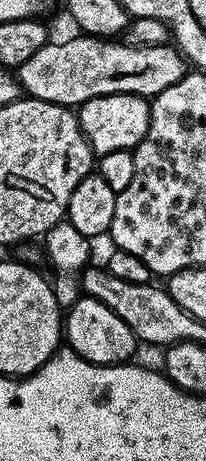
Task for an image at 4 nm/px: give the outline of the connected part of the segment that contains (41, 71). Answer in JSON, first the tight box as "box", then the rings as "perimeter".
{"box":[16,34,188,106],"perimeter":[[[77,34],[71,40],[62,40],[59,44],[47,42],[28,58],[16,70],[16,77],[21,91],[27,97],[53,104],[64,104],[67,106],[81,106],[92,98],[101,96],[111,96],[112,94],[132,94],[133,96],[144,96],[153,98],[159,96],[168,86],[172,86],[182,79],[188,71],[185,60],[174,60],[177,48],[170,44],[160,46],[144,46],[143,44],[128,44],[119,42],[114,38],[99,38],[97,36],[87,36]]]}

